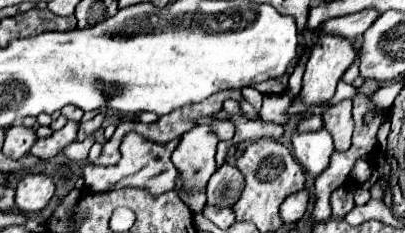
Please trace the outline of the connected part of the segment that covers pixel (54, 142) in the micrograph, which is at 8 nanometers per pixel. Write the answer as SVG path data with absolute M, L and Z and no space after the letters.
M69 121L63 129L55 131L51 137L47 137L47 139L37 139L35 145L31 147L31 153L33 153L35 157L39 157L39 159L51 159L51 157L55 157L65 145L69 145L69 143L75 141L75 137L77 137L77 127L79 127L79 123Z

